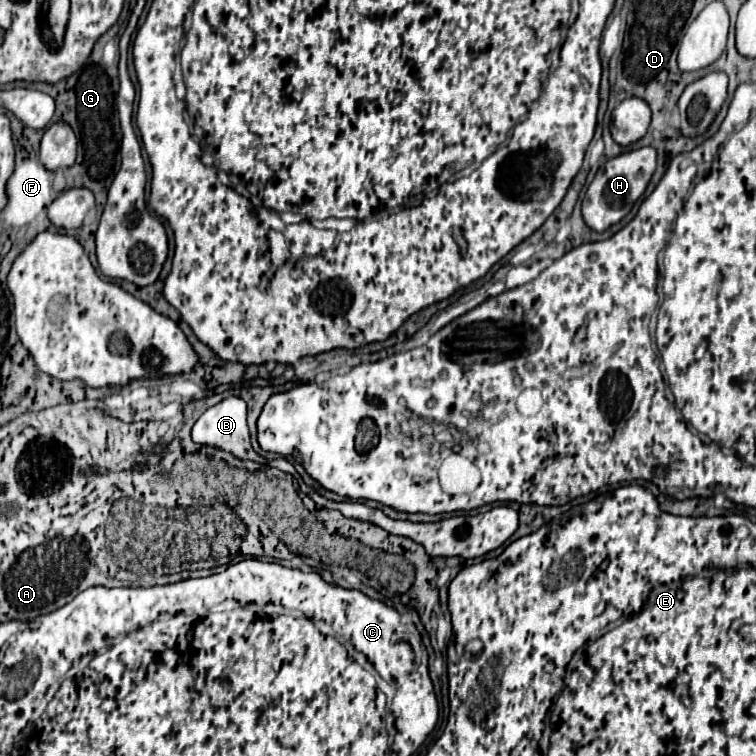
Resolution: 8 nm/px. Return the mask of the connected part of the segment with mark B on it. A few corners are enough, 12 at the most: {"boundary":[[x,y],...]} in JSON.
{"boundary":[[227,397],[193,427],[193,441],[263,463],[251,449],[247,405]]}

